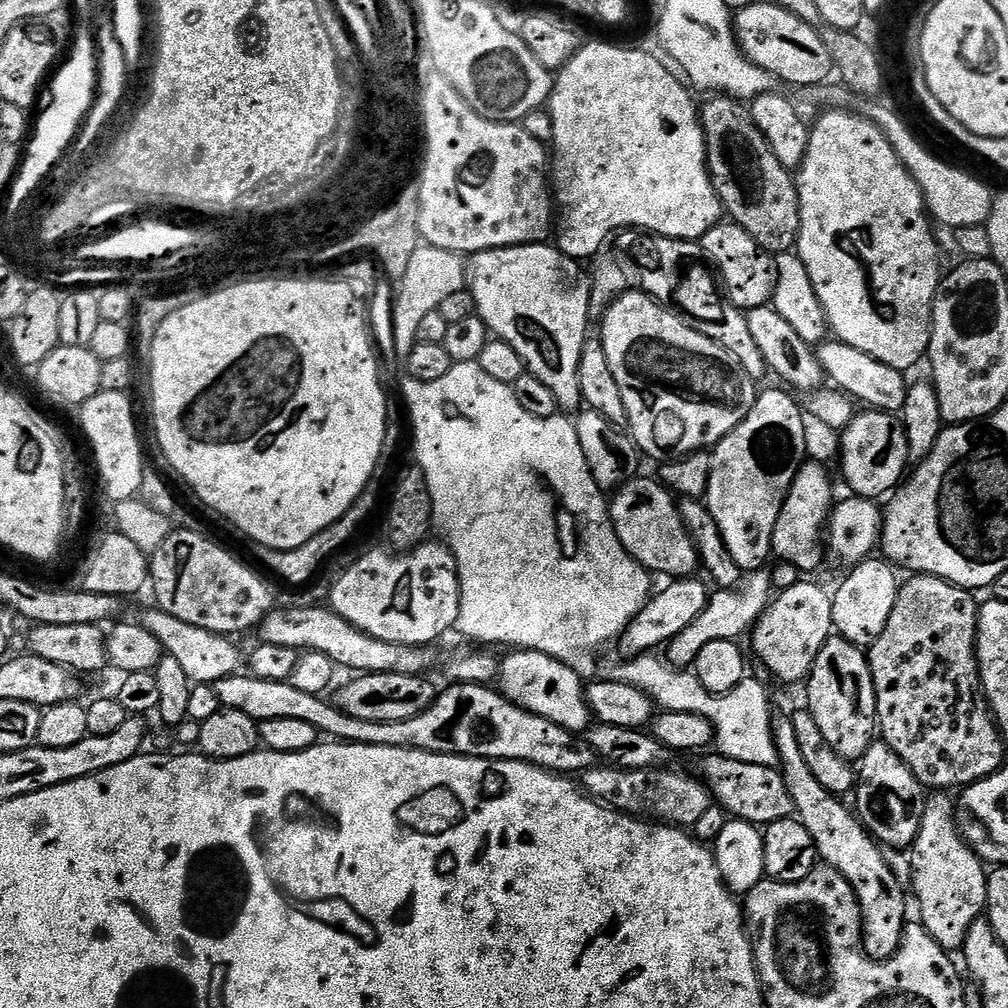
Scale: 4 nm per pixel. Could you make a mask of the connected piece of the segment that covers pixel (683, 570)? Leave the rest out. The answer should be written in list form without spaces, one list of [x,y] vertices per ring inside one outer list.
[[[633,478],[625,482],[621,488],[617,488],[610,500],[612,525],[618,534],[618,542],[649,574],[661,572],[667,578],[692,578],[697,575],[701,567],[700,555],[696,550],[695,542],[691,534],[684,527],[684,520],[680,516],[678,500],[669,489],[660,483],[659,479],[640,480]]]

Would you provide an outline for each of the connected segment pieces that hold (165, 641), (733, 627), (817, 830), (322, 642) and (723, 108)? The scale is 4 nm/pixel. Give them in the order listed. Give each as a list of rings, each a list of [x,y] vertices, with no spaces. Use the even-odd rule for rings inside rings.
[[[158,606],[142,617],[142,623],[154,638],[164,647],[167,655],[175,658],[182,670],[186,670],[186,678],[190,678],[193,685],[207,684],[214,686],[222,678],[237,675],[242,668],[242,652],[235,648],[229,637],[220,635],[219,632],[202,630],[198,626],[190,626],[190,622],[182,622],[182,618],[174,618],[174,614],[166,614]]]
[[[749,571],[743,577],[743,584],[738,590],[726,589],[716,590],[708,597],[708,605],[678,634],[669,640],[666,645],[667,663],[673,668],[688,670],[693,667],[698,658],[698,654],[706,646],[706,642],[722,642],[723,640],[739,641],[740,636],[747,637],[756,627],[760,616],[767,610],[770,601],[774,596],[773,577],[767,571]]]
[[[773,711],[772,733],[780,755],[780,773],[786,782],[786,790],[790,790],[790,798],[794,798],[795,815],[802,822],[802,826],[810,830],[817,857],[827,867],[838,870],[838,874],[842,874],[846,882],[850,882],[860,907],[865,954],[871,960],[887,962],[900,949],[906,921],[909,919],[909,897],[906,895],[905,885],[894,874],[889,857],[884,857],[885,849],[861,824],[859,815],[851,807],[848,809],[841,797],[828,792],[826,786],[818,782],[818,778],[814,778],[814,770],[810,770],[810,762],[806,762],[802,746],[798,746],[798,734],[794,731],[794,722],[787,711]]]
[[[331,607],[324,608],[280,608],[269,612],[258,625],[259,639],[270,646],[290,646],[306,652],[326,654],[341,669],[349,668],[352,674],[393,672],[423,677],[431,673],[436,664],[436,648],[414,644],[382,642],[362,630],[358,630],[346,618],[342,618]]]
[[[723,94],[705,100],[699,113],[708,147],[708,173],[725,213],[770,254],[793,251],[800,237],[800,195],[793,173],[774,158],[747,103]]]

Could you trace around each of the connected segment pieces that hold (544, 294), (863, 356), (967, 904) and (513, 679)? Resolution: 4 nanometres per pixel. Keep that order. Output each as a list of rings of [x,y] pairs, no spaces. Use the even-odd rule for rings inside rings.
[[[548,242],[477,252],[470,260],[470,291],[476,303],[476,315],[482,318],[495,339],[518,350],[518,358],[522,358],[527,375],[543,382],[553,392],[557,409],[568,414],[575,413],[582,404],[578,362],[582,358],[584,341],[590,336],[588,320],[592,278],[584,267],[581,261],[570,258],[559,247]]]
[[[835,338],[825,339],[824,343],[815,349],[815,354],[820,359],[825,377],[839,391],[847,392],[853,401],[878,412],[903,413],[909,389],[909,385],[904,384],[905,373],[899,372],[894,366],[886,366],[886,362],[878,362],[870,358],[870,354],[849,344],[843,344]]]
[[[932,794],[925,799],[922,826],[910,849],[910,892],[920,903],[919,923],[923,924],[930,938],[938,942],[938,946],[952,954],[955,948],[956,951],[963,949],[970,926],[985,915],[988,872],[984,861],[977,858],[960,835],[954,800],[948,796],[951,795]]]
[[[512,650],[498,664],[498,690],[514,706],[538,714],[571,732],[584,734],[594,717],[588,706],[585,681],[570,666],[541,652]]]

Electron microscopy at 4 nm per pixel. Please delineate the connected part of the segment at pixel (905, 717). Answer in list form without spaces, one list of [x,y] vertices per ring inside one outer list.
[[[912,574],[907,578],[908,581],[904,580],[899,585],[897,601],[894,602],[894,608],[890,613],[890,618],[887,619],[885,630],[879,634],[877,640],[866,652],[870,674],[874,678],[878,736],[886,746],[890,746],[890,750],[894,750],[894,754],[898,754],[898,758],[902,758],[902,762],[906,762],[906,766],[910,766],[914,778],[918,778],[918,782],[922,782],[925,789],[952,790],[948,788],[956,788],[955,790],[963,790],[974,782],[985,780],[986,777],[997,772],[999,768],[1005,767],[1006,764],[1006,760],[1004,760],[1006,741],[1001,738],[1000,727],[996,724],[996,717],[992,715],[992,707],[988,704],[987,694],[984,693],[980,667],[976,661],[976,620],[980,617],[978,600],[972,597],[975,595],[969,589],[960,588],[949,580],[943,580],[937,576]]]

